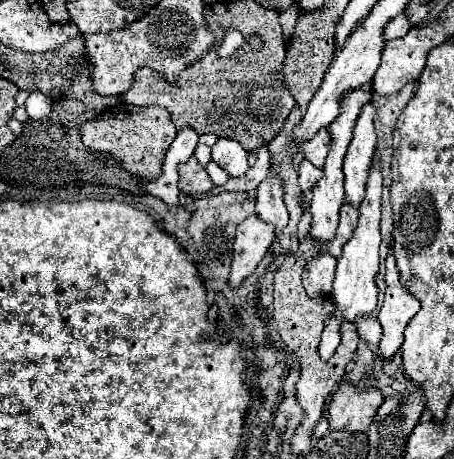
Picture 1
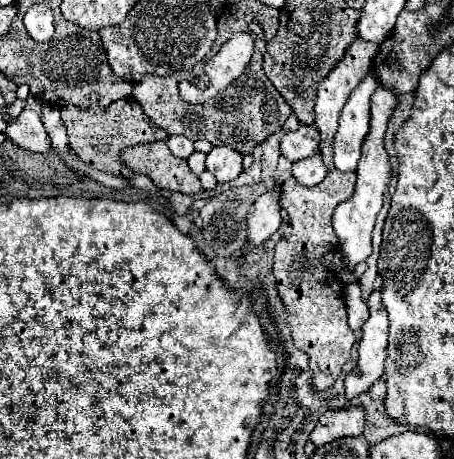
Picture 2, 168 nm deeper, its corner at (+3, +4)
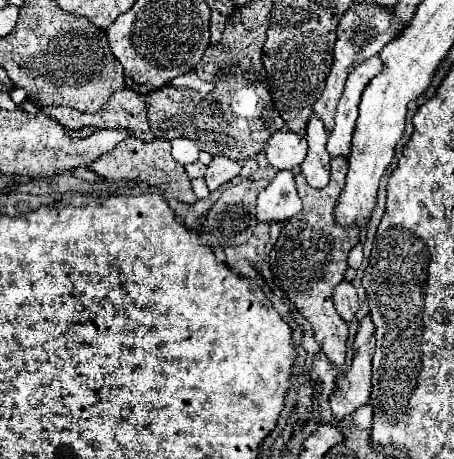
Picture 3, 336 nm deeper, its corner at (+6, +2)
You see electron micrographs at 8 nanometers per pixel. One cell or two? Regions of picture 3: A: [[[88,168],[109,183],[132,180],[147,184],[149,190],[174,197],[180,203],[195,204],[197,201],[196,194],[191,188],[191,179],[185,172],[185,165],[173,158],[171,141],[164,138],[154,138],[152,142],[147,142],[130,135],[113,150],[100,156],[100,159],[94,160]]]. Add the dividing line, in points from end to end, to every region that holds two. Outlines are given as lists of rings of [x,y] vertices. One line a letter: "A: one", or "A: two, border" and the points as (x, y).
A: one

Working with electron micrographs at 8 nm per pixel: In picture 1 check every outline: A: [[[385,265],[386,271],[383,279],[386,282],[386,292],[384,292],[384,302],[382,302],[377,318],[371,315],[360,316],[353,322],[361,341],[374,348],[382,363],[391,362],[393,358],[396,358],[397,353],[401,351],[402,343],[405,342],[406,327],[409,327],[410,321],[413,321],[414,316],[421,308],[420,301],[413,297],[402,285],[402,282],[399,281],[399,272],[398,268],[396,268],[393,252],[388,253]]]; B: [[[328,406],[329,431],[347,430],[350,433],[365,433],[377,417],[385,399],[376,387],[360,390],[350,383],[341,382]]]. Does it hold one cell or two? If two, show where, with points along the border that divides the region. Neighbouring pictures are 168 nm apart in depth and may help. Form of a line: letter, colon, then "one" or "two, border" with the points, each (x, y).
A: two, border (377, 318), (381, 332), (375, 348)
B: one

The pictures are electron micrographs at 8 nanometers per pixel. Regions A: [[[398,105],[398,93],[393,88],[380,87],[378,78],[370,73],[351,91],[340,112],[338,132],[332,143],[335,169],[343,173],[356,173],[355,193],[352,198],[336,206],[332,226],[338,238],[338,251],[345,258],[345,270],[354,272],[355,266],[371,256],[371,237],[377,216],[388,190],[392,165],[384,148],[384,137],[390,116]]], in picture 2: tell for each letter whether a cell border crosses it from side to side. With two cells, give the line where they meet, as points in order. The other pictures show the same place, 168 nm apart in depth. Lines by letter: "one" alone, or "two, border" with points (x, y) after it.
A: two, border (379, 87), (370, 96), (369, 129), (361, 144), (360, 158), (355, 167), (356, 172)

